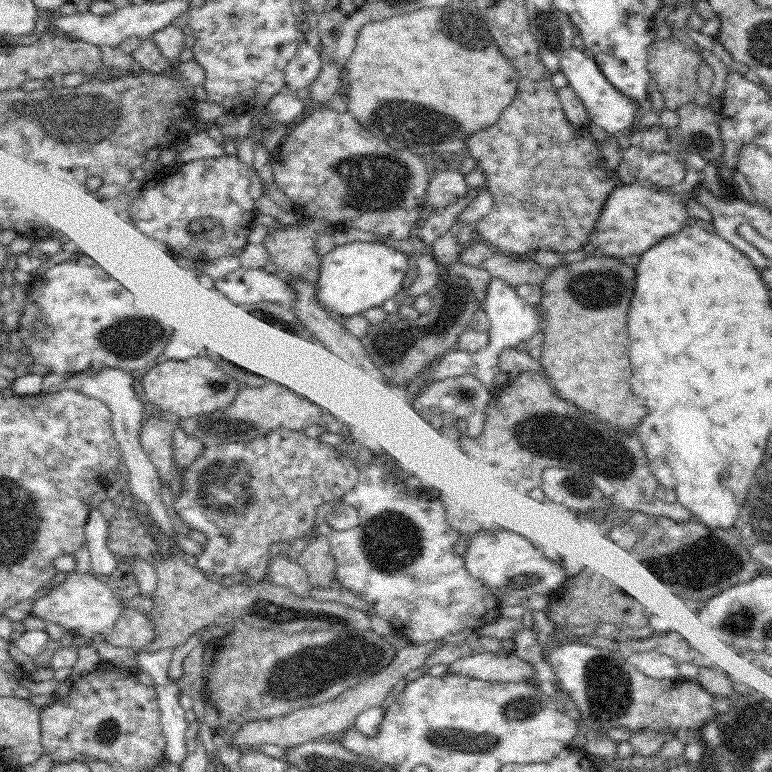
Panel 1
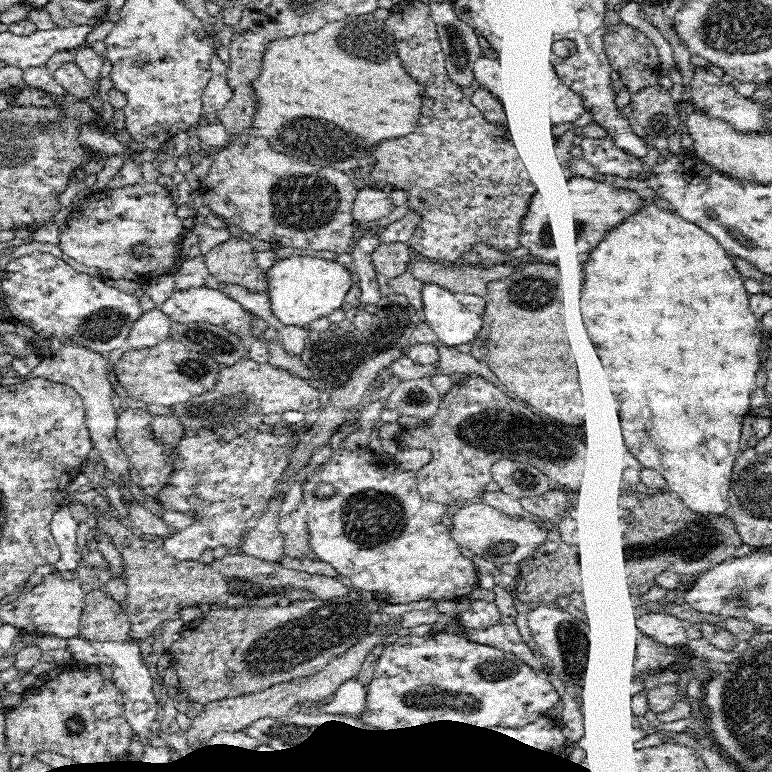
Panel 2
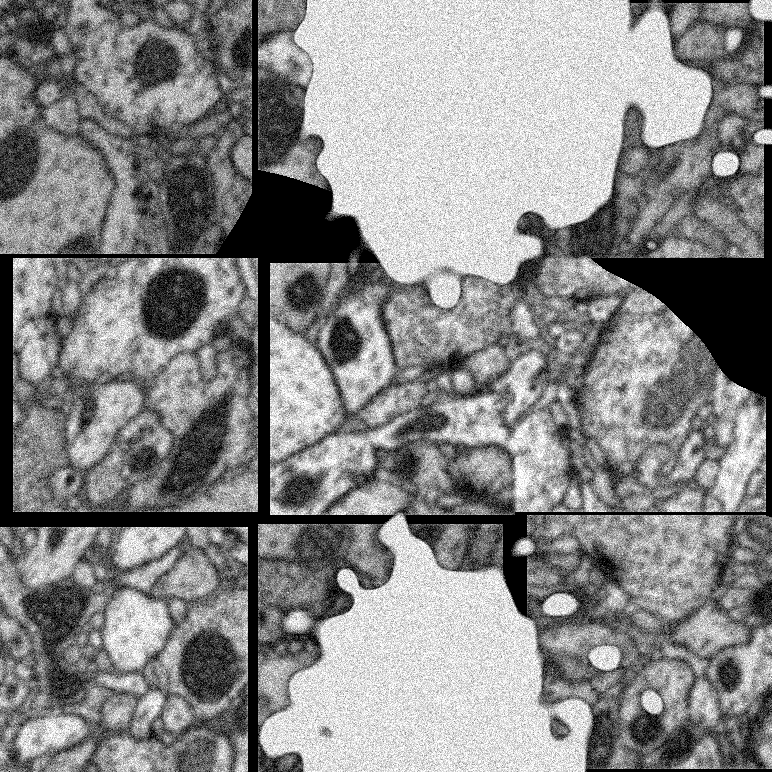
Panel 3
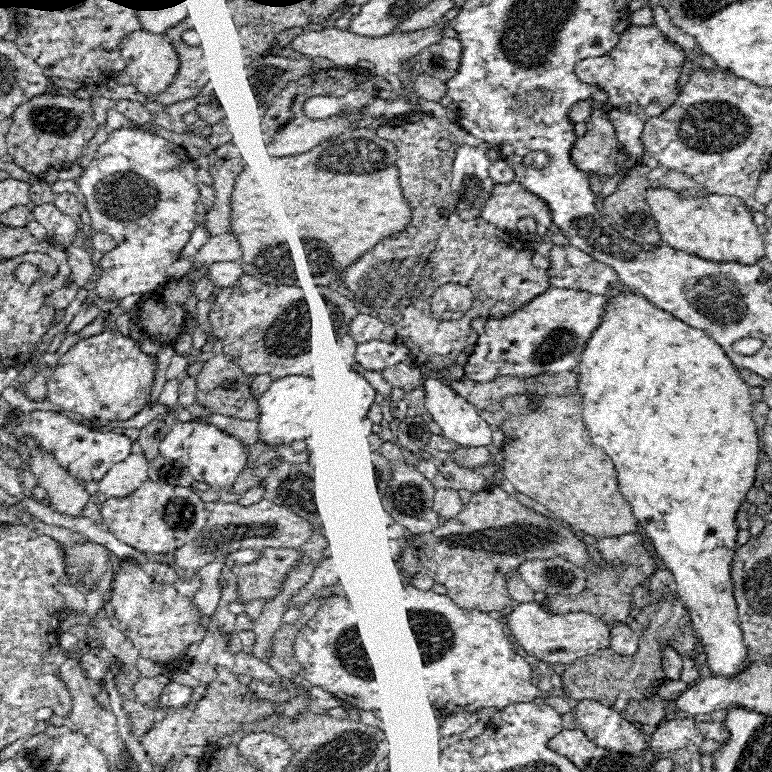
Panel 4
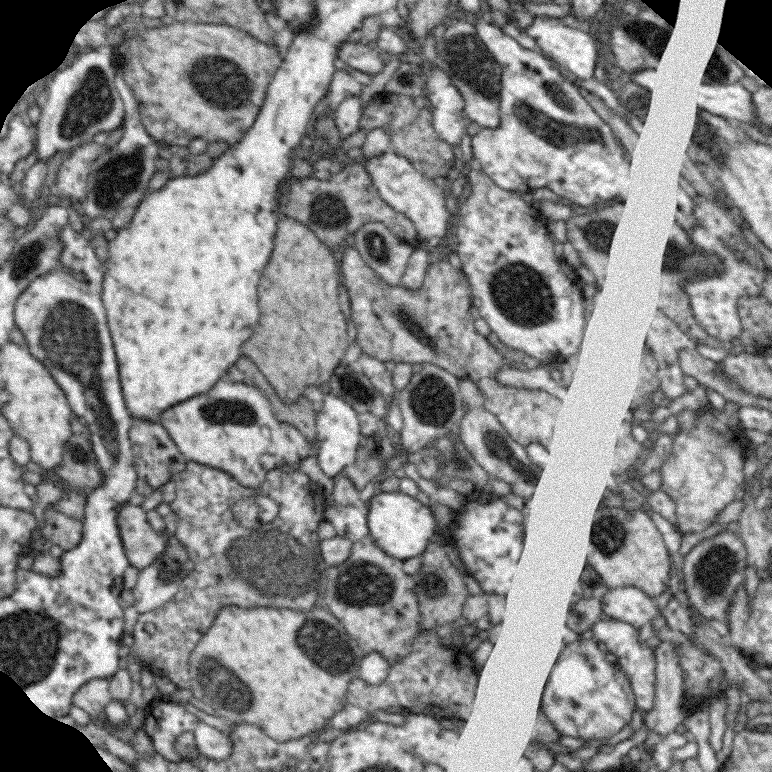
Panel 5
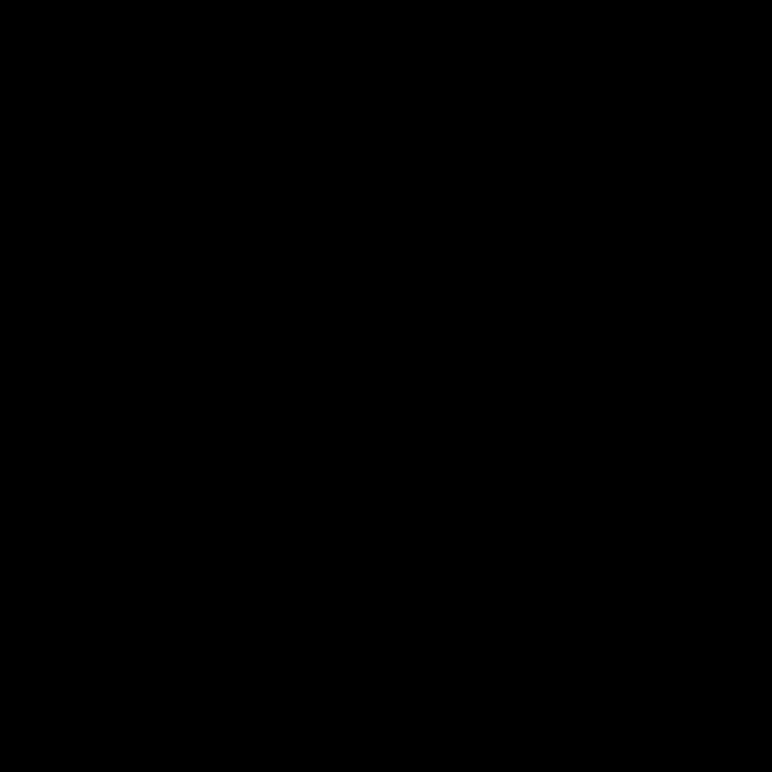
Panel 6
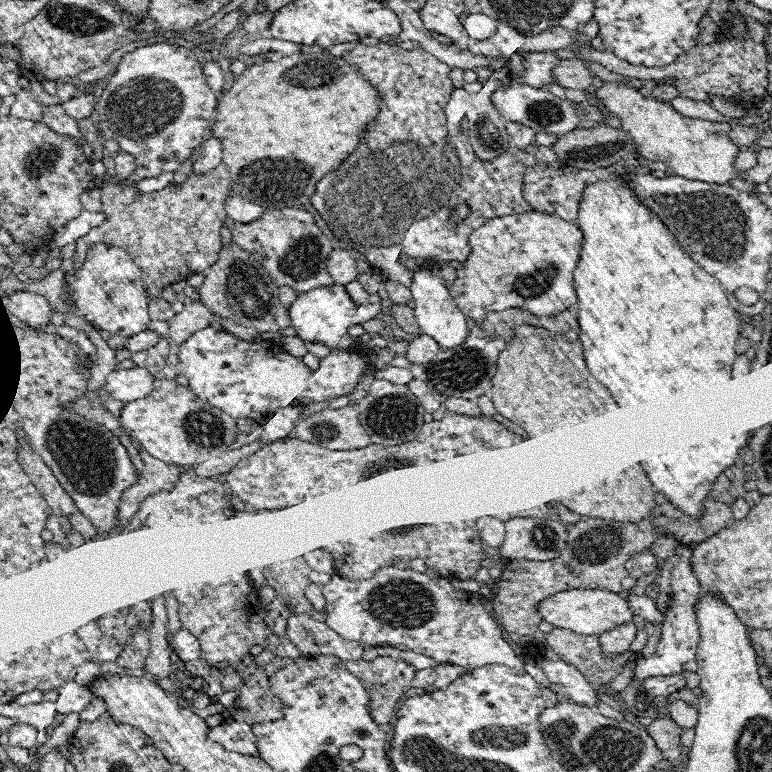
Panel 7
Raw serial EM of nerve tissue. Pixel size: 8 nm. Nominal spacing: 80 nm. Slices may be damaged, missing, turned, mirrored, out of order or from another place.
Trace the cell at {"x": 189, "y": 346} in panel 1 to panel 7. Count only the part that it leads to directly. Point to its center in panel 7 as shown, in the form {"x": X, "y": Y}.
{"x": 126, "y": 385}

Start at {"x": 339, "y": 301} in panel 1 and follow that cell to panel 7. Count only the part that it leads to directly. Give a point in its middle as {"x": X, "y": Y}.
{"x": 328, "y": 315}

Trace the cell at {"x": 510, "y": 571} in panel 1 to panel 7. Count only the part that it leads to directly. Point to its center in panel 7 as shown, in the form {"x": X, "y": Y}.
{"x": 589, "y": 612}

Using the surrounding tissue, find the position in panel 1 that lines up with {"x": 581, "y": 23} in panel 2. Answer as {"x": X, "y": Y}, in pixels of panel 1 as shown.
{"x": 625, "y": 29}

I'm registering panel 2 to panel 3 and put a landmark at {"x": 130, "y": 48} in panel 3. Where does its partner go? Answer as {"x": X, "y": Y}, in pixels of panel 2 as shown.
{"x": 140, "y": 88}

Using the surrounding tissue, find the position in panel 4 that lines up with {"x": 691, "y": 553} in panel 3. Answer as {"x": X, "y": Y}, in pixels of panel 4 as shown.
{"x": 4, "y": 563}

